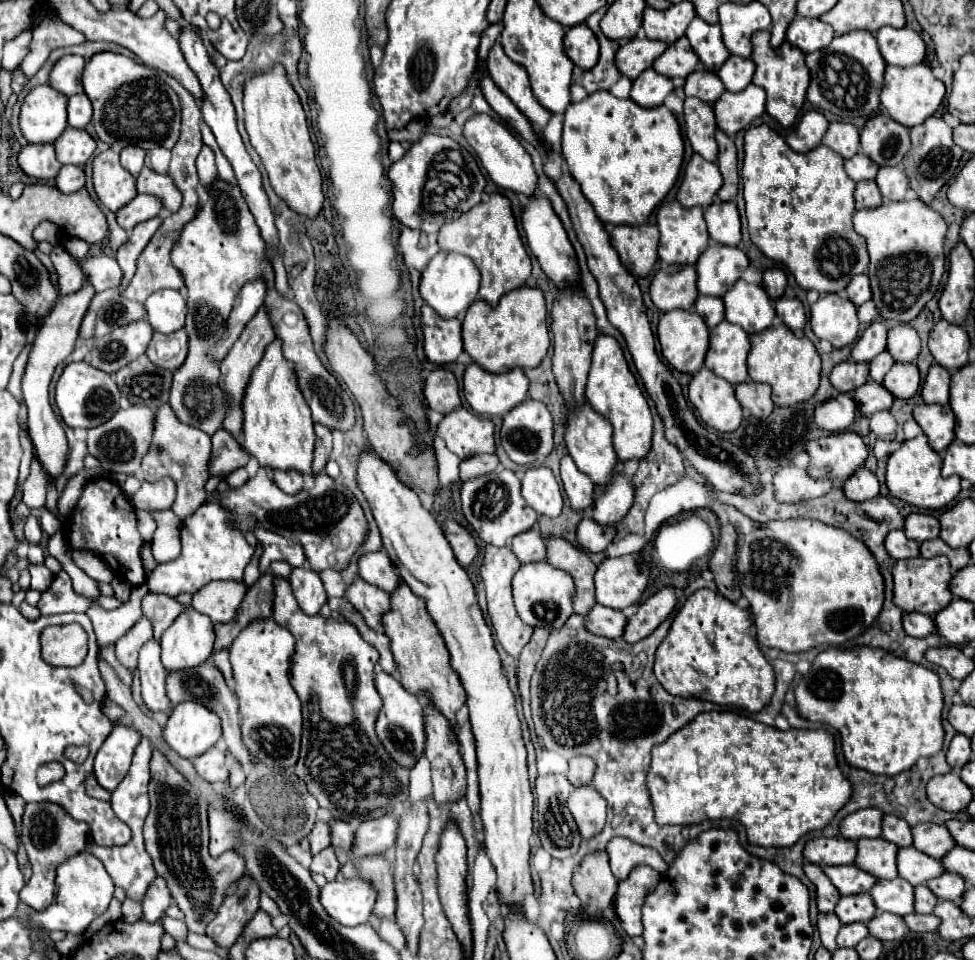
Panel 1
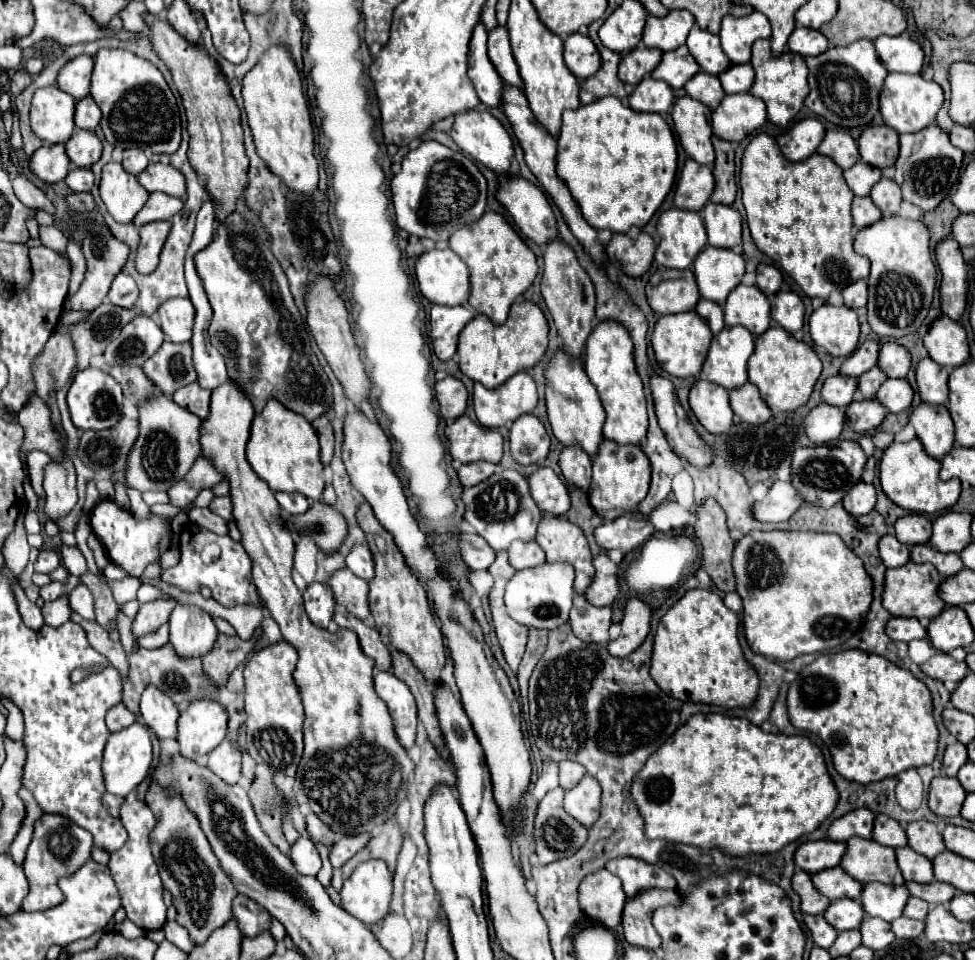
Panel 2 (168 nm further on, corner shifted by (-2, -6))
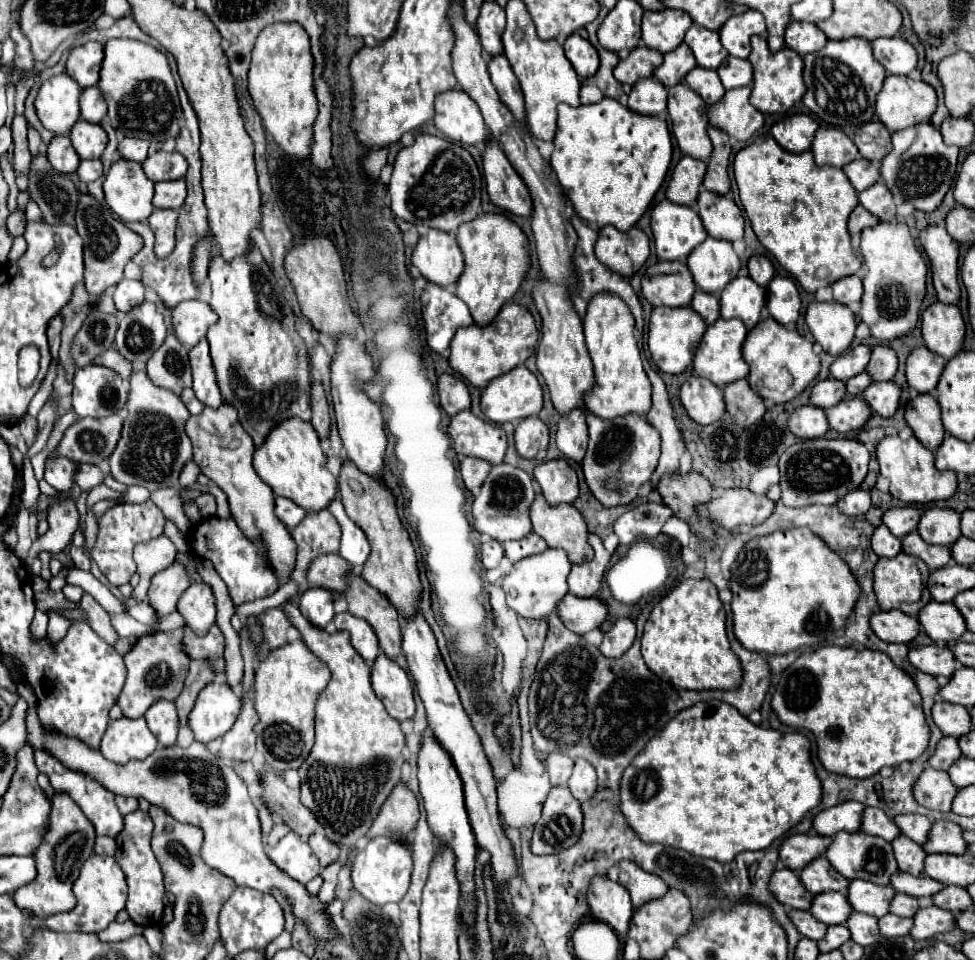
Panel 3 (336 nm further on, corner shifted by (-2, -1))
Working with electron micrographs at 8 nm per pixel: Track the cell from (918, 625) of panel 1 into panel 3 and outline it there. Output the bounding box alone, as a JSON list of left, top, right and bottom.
[870,610,920,642]

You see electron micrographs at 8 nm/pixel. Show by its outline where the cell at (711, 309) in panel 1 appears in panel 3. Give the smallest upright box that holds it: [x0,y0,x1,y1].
[692,290,720,324]

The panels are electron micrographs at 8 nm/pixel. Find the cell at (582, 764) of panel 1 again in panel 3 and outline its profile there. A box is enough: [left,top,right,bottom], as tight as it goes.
[548,754,574,786]

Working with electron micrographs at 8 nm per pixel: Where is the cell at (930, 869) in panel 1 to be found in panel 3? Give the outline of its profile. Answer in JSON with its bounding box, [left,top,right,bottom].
[892,836,926,876]

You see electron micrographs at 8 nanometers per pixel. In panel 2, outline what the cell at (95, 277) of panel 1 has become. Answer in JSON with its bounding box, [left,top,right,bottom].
[108,273,138,309]

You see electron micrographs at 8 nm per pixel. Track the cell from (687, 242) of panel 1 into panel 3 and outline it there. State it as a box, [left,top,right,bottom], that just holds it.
[652,200,706,260]

